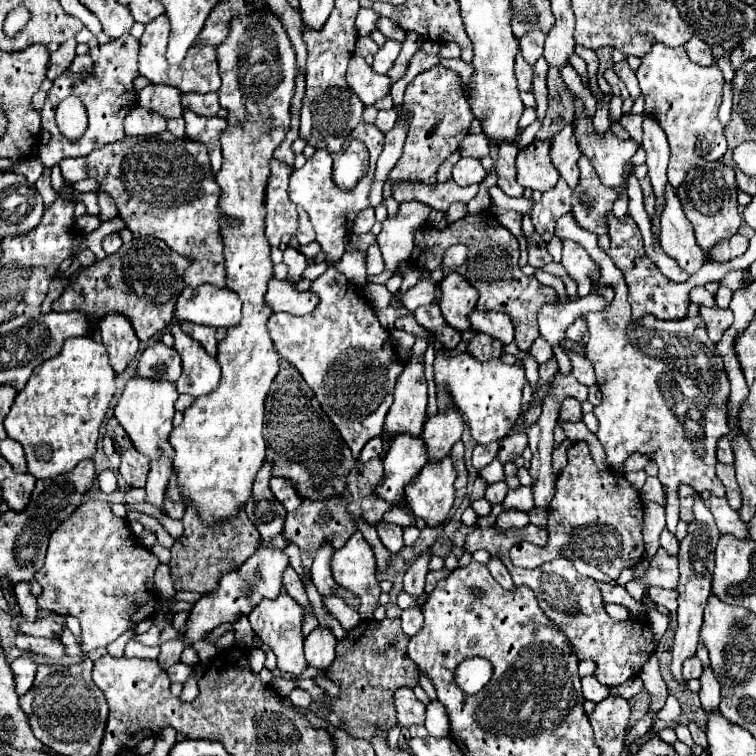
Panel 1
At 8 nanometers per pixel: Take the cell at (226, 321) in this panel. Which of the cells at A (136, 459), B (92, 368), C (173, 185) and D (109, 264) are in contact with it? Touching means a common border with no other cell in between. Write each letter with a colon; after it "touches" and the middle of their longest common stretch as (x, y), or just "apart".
A: apart
B: apart
C: touches (206, 283)
D: touches (176, 300)

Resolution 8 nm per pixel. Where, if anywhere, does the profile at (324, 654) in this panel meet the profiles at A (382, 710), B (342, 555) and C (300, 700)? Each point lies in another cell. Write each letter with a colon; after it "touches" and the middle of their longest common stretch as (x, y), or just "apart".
A: touches (334, 657)
B: apart
C: apart

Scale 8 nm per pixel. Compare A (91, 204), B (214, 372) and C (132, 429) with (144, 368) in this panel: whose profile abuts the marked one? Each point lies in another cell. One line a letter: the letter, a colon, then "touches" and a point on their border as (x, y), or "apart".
A: apart
B: touches (181, 362)
C: touches (155, 378)

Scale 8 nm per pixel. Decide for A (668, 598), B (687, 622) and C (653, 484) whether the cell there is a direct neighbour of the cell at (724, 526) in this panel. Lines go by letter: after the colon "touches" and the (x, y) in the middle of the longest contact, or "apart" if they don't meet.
A: apart
B: touches (712, 516)
C: apart

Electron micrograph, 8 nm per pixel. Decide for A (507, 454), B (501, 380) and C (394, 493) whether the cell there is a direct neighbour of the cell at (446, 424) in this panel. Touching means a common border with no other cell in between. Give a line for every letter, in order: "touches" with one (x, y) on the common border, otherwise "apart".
A: apart
B: touches (458, 412)
C: touches (424, 448)

